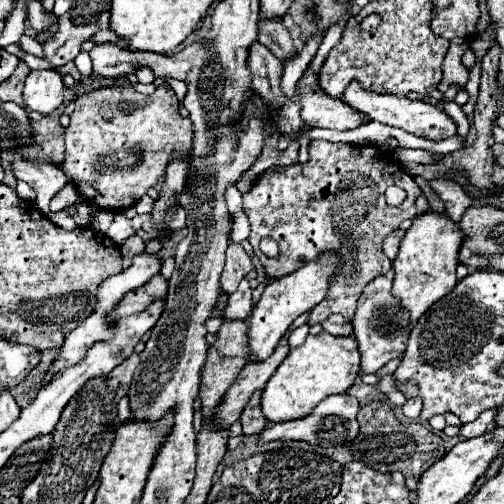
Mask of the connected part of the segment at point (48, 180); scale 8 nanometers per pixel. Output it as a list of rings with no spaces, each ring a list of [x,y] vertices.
[[[24,160],[14,162],[12,170],[18,180],[24,180],[38,194],[36,196],[38,210],[42,214],[50,214],[48,202],[66,186],[66,174],[54,164],[46,164],[46,162],[34,164],[34,162],[24,162]]]

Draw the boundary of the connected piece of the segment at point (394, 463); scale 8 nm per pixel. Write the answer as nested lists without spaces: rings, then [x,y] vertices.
[[[372,402],[360,408],[358,424],[360,424],[360,434],[356,436],[356,440],[350,442],[354,460],[360,460],[362,464],[368,464],[370,468],[380,472],[394,472],[394,470],[402,472],[406,478],[406,486],[412,492],[416,490],[420,476],[446,454],[444,440],[436,432],[424,428],[422,424],[398,422],[392,408],[384,402]]]

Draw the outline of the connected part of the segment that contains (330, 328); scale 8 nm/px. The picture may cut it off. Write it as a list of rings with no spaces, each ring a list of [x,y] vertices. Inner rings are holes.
[[[332,314],[330,318],[326,318],[322,322],[322,328],[328,334],[334,334],[334,336],[350,336],[352,334],[352,324],[344,316],[340,316],[340,314]]]

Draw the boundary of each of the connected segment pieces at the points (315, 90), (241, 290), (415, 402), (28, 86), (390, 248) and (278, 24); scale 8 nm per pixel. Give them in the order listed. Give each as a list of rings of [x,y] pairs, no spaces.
[[[346,12],[342,18],[340,18],[340,22],[336,22],[336,24],[332,24],[330,28],[328,28],[328,32],[324,34],[324,40],[322,40],[322,44],[320,44],[320,48],[318,48],[318,54],[314,56],[314,60],[310,62],[310,66],[308,66],[308,70],[304,72],[304,76],[300,78],[300,82],[298,82],[298,90],[296,90],[296,96],[298,96],[298,100],[300,100],[300,106],[302,106],[302,110],[300,110],[300,116],[302,116],[302,120],[308,124],[308,126],[316,126],[316,128],[332,128],[332,130],[352,130],[352,128],[356,128],[356,126],[360,126],[364,120],[366,120],[366,116],[364,114],[360,114],[360,112],[356,112],[354,108],[350,108],[348,104],[344,104],[344,102],[340,102],[340,100],[332,100],[320,86],[318,86],[318,80],[316,80],[316,76],[318,76],[318,68],[322,66],[322,62],[326,60],[326,56],[328,56],[328,52],[340,42],[340,38],[342,38],[342,32],[344,32],[344,28],[346,28],[346,22],[348,22],[348,18],[350,18],[350,12]]]
[[[244,278],[238,286],[238,290],[234,294],[230,294],[228,298],[228,310],[226,310],[228,318],[248,318],[252,312],[252,288],[248,278]]]
[[[408,398],[406,404],[402,406],[402,412],[406,418],[418,418],[422,410],[422,400],[420,398]]]
[[[32,70],[24,84],[24,104],[30,110],[50,114],[62,104],[62,76],[58,70]]]
[[[398,228],[398,230],[394,230],[392,234],[386,236],[386,240],[384,240],[384,254],[386,254],[390,260],[396,258],[396,254],[398,254],[398,246],[400,246],[404,234],[406,234],[406,230],[400,230],[400,228]]]
[[[260,18],[258,22],[258,42],[264,44],[280,60],[288,60],[296,54],[292,38],[282,24],[282,18]]]

